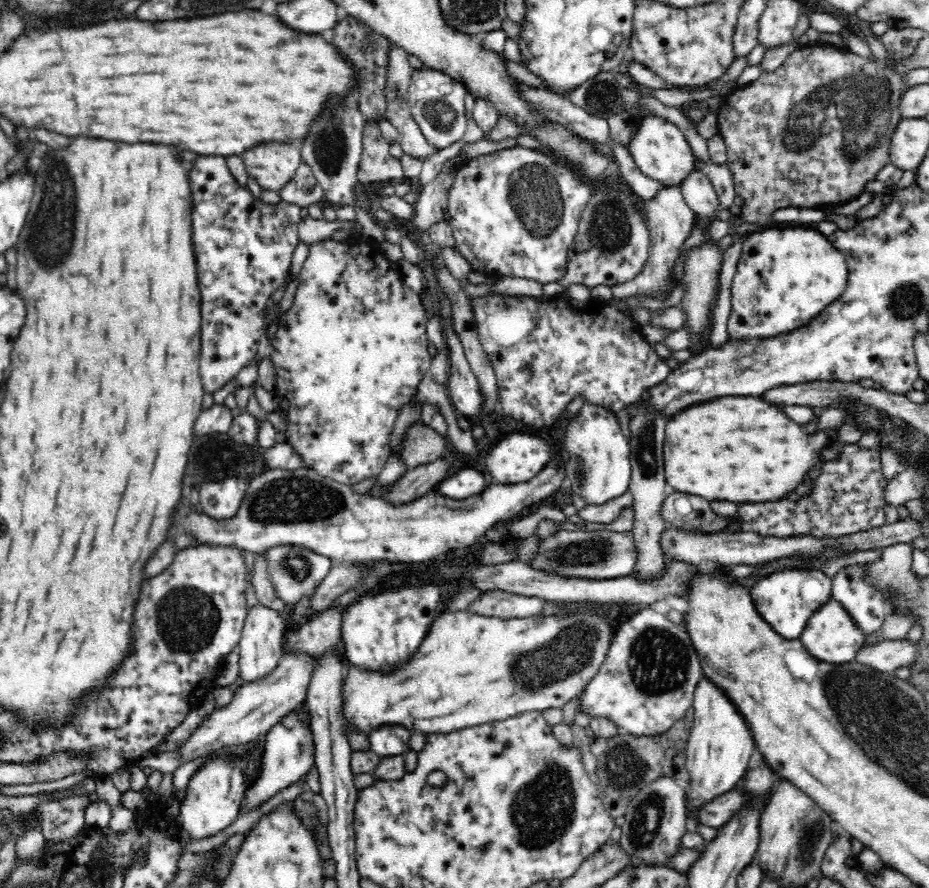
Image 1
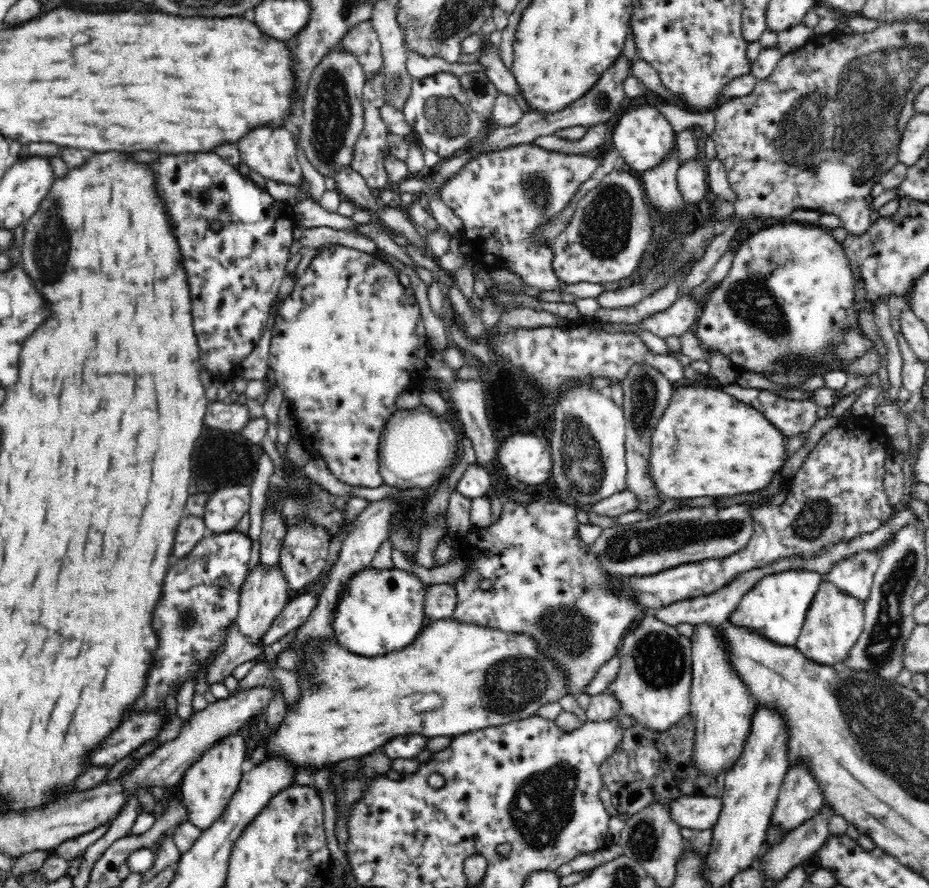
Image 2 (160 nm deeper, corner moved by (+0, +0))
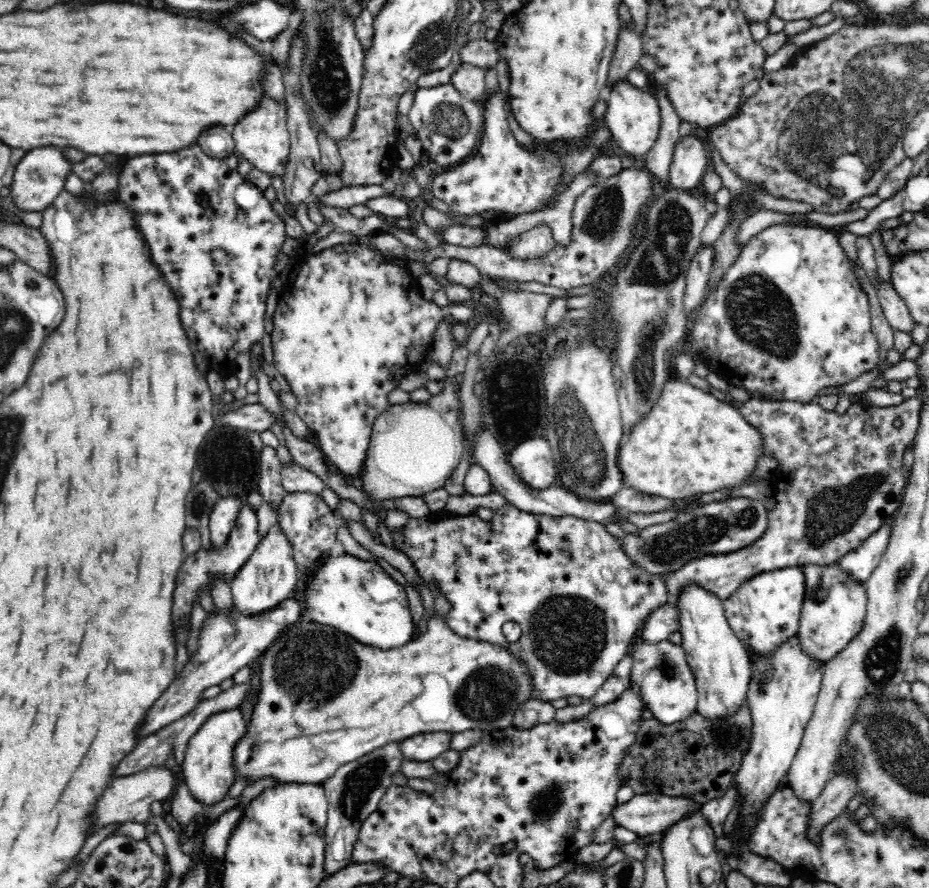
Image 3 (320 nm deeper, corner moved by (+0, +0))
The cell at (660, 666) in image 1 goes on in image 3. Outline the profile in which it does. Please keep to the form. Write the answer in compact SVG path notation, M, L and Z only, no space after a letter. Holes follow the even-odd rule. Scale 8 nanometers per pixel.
M640 638L629 655L633 660L630 679L640 687L645 708L652 710L655 718L664 724L672 724L697 711L699 694L695 676L681 645L672 644L668 639L650 644Z

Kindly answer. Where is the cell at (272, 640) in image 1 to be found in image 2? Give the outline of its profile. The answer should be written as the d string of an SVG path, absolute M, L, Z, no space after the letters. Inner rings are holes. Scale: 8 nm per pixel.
M261 560L246 574L240 590L239 610L236 616L236 624L240 632L249 639L252 644L260 640L260 636L270 628L274 618L282 612L288 602L292 600L293 592L288 586L288 581L282 572L279 562L276 564L264 564Z

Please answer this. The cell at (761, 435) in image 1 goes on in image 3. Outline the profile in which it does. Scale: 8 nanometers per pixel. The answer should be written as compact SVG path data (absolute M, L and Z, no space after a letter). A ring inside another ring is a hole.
M677 378L662 388L652 410L626 434L628 436L623 436L618 446L617 462L622 484L626 483L626 486L640 493L662 498L695 498L701 495L700 492L716 492L738 486L754 472L758 458L763 456L762 435L744 421L737 405L730 401L720 402L713 394L707 394Z

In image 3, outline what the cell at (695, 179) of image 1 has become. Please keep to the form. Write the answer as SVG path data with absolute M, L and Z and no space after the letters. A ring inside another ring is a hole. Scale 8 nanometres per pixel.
M680 136L674 142L672 162L668 166L669 187L674 189L696 188L708 172L708 152L698 138Z

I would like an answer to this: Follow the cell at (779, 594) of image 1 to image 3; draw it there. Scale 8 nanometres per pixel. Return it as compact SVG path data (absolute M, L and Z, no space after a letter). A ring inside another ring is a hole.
M798 567L770 570L756 574L744 581L733 594L724 599L724 612L730 628L734 634L746 644L751 651L767 654L774 650L778 644L786 642L790 636L799 631L799 620L804 603L804 573Z

